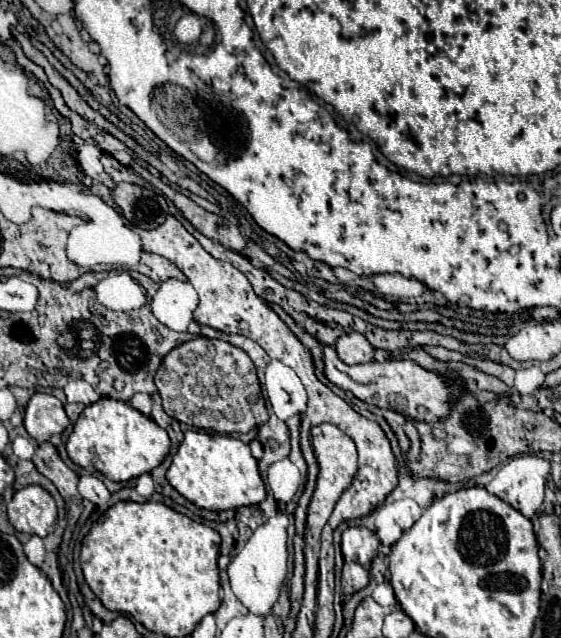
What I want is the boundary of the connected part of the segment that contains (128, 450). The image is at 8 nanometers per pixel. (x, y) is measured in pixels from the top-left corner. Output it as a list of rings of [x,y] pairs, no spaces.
[[[102,398],[82,410],[66,442],[66,450],[70,460],[84,470],[100,472],[112,482],[126,482],[152,472],[158,464],[162,464],[170,450],[170,438],[152,418],[140,414],[126,402]]]

